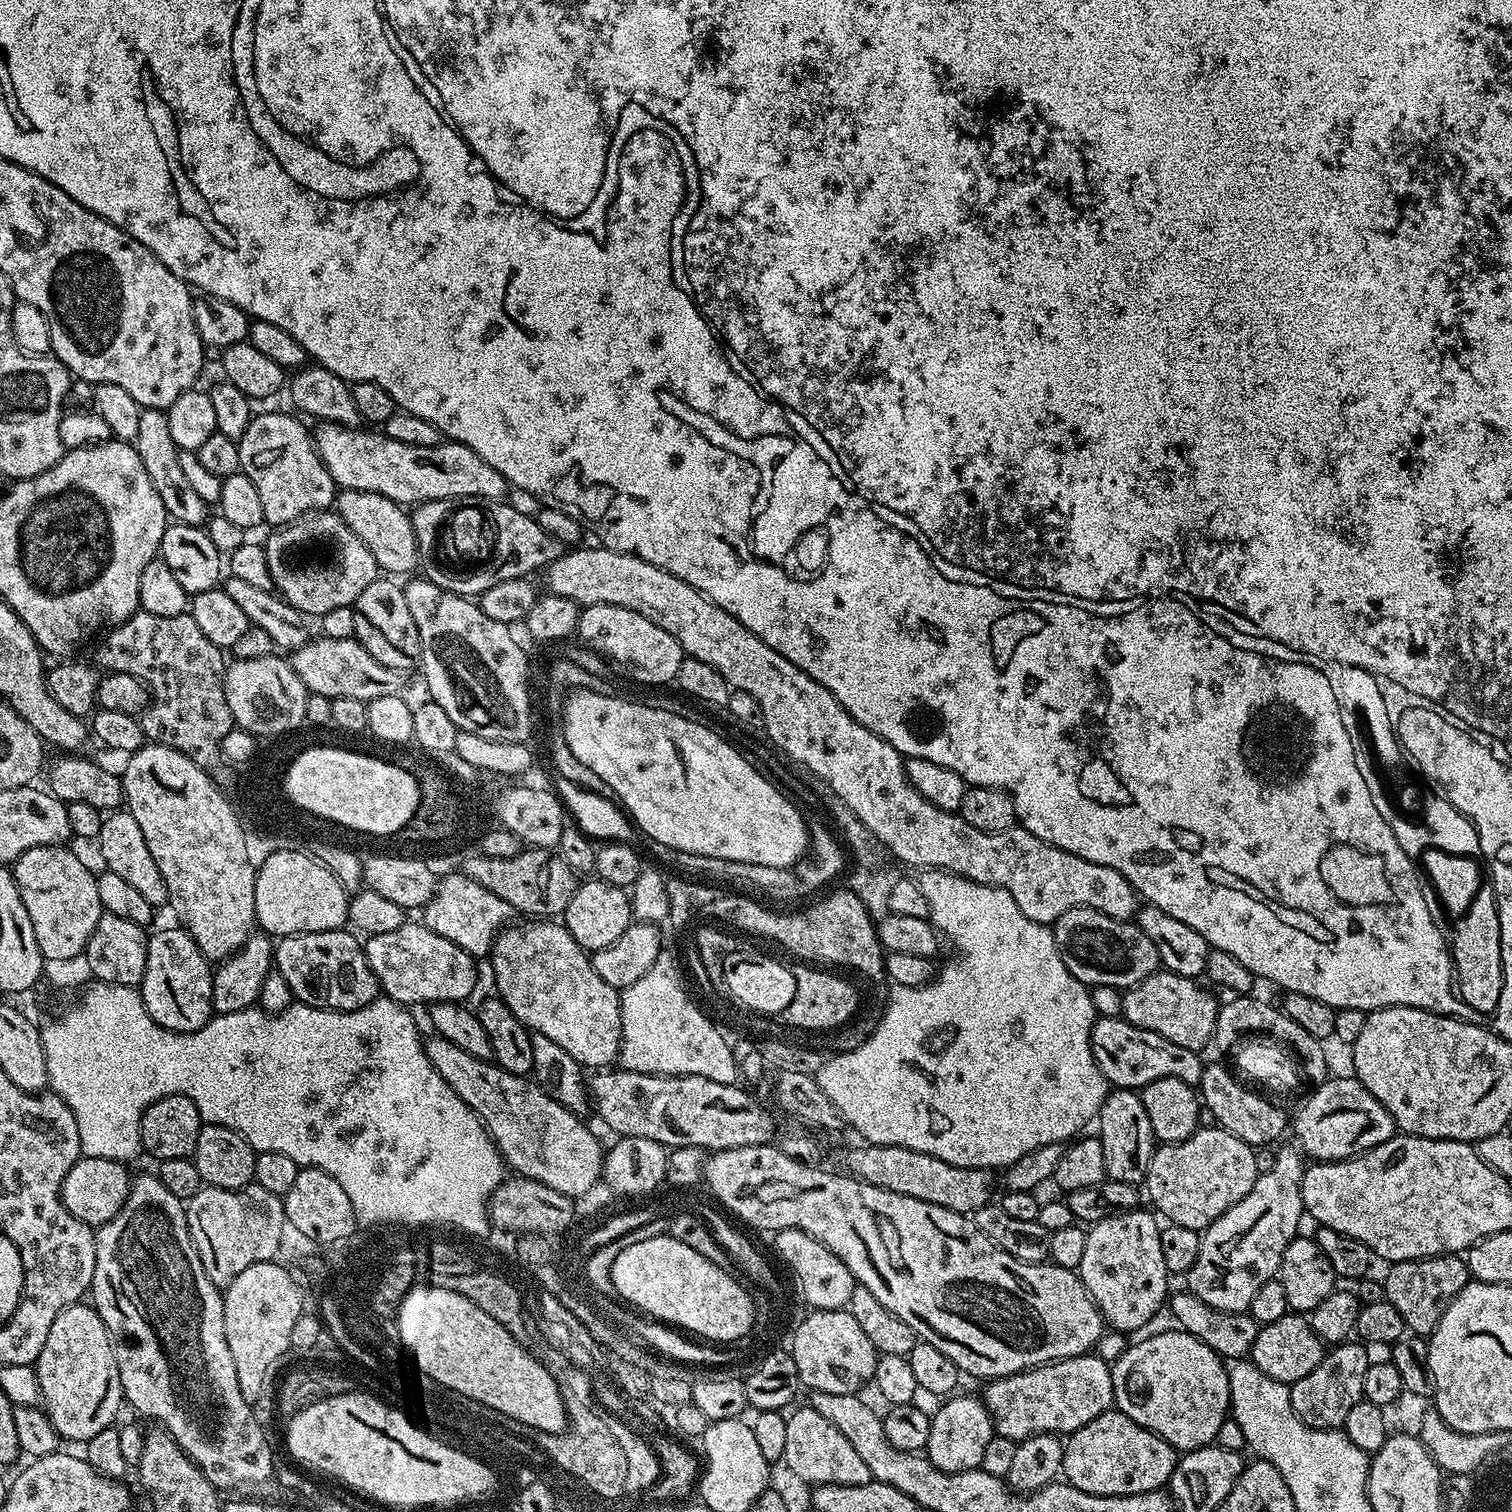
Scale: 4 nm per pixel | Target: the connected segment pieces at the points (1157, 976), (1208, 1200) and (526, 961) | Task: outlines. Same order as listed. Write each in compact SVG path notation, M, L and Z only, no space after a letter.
M1158 970L1153 976L1146 977L1141 984L1135 984L1124 992L1123 1019L1134 1026L1142 1026L1142 1030L1154 1030L1162 1034L1162 1038L1170 1038L1170 1042L1178 1046L1200 1052L1216 1035L1216 1015L1220 1009L1218 1000L1201 984L1191 976Z
M1219 1126L1199 1127L1190 1138L1177 1144L1161 1143L1152 1153L1146 1196L1152 1199L1151 1207L1161 1217L1164 1215L1167 1223L1200 1232L1226 1214L1234 1202L1242 1202L1242 1198L1250 1194L1256 1177L1253 1145L1242 1142L1242 1138Z
M520 922L501 931L492 943L490 961L492 972L496 975L496 988L499 999L520 1019L529 1033L550 1038L570 1058L588 1070L604 1070L617 1063L622 1038L621 993L610 982L598 978L592 958L568 933L560 922Z

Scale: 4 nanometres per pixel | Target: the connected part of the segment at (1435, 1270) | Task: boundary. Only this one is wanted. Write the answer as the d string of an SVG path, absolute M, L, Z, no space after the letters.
M1459 1255L1425 1256L1422 1260L1397 1260L1382 1276L1384 1298L1402 1314L1404 1327L1409 1333L1429 1337L1438 1326L1450 1302L1470 1283L1467 1263Z

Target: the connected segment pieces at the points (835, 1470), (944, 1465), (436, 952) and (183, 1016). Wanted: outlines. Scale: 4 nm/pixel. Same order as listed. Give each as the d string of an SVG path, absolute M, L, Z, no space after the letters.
M804 1406L797 1412L787 1413L786 1448L782 1459L783 1466L789 1468L800 1480L805 1480L808 1486L818 1484L868 1484L873 1478L866 1462L846 1442L846 1438L838 1431L838 1426L826 1422L818 1410Z
M953 1395L945 1399L937 1412L931 1413L930 1438L926 1455L928 1460L943 1472L965 1472L971 1468L979 1468L982 1454L994 1435L992 1419L986 1410L983 1399L972 1396Z
M406 922L398 930L387 934L374 934L363 941L364 957L374 970L380 992L389 1001L412 1006L411 1004L454 1004L467 1001L467 996L476 988L477 957L462 946L454 946L450 938L434 934L424 923Z
M160 928L148 937L146 970L138 991L144 1000L149 1020L158 1022L172 1032L197 1032L207 1026L212 1010L213 965L198 950L187 928Z

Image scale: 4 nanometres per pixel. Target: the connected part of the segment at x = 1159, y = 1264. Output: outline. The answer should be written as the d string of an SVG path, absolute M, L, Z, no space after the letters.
M1144 1211L1119 1212L1116 1216L1091 1225L1087 1229L1086 1250L1082 1253L1082 1262L1078 1269L1080 1281L1086 1286L1092 1301L1100 1307L1105 1325L1125 1334L1133 1334L1132 1332L1138 1331L1139 1328L1146 1327L1155 1318L1156 1311L1163 1304L1165 1307L1170 1296L1170 1273L1166 1261L1162 1259L1161 1225L1156 1224L1157 1217L1151 1211Z

